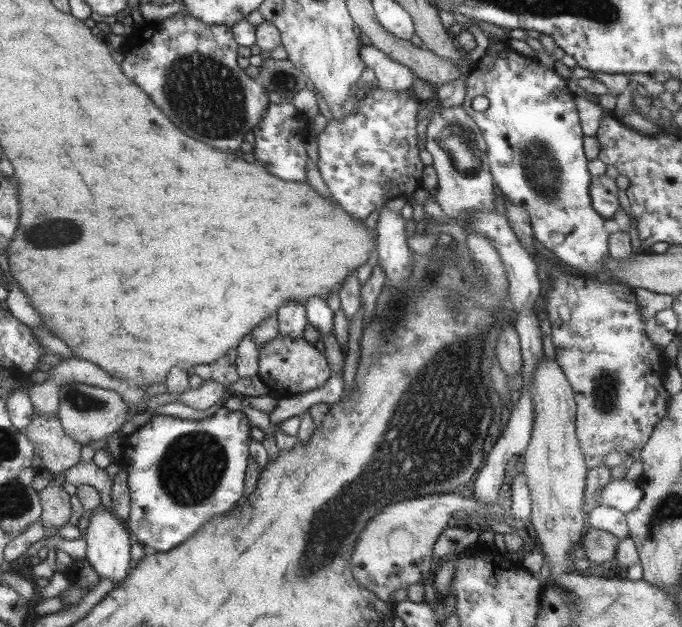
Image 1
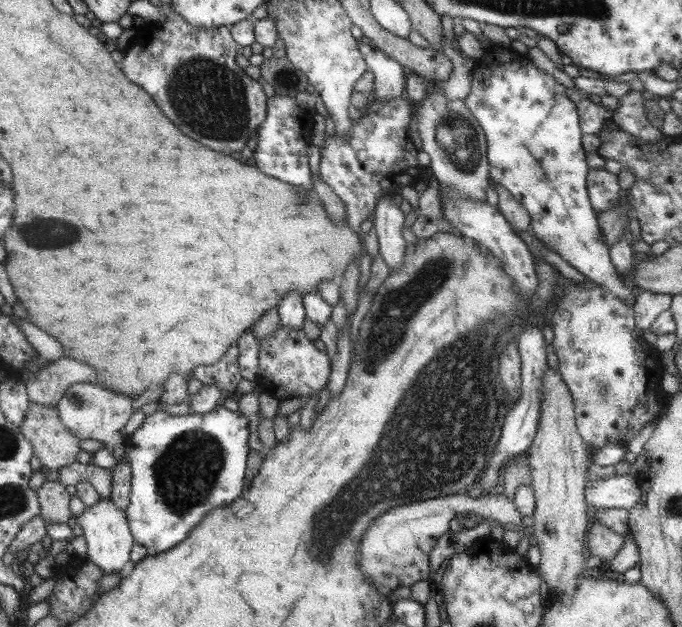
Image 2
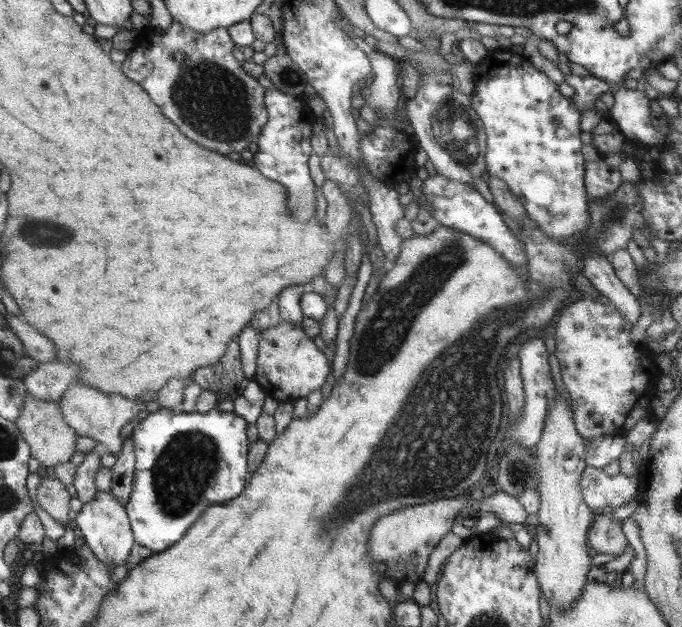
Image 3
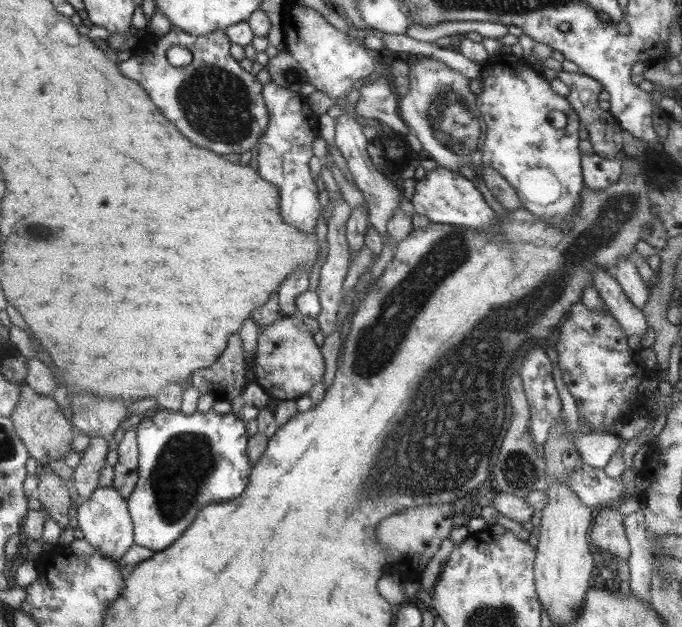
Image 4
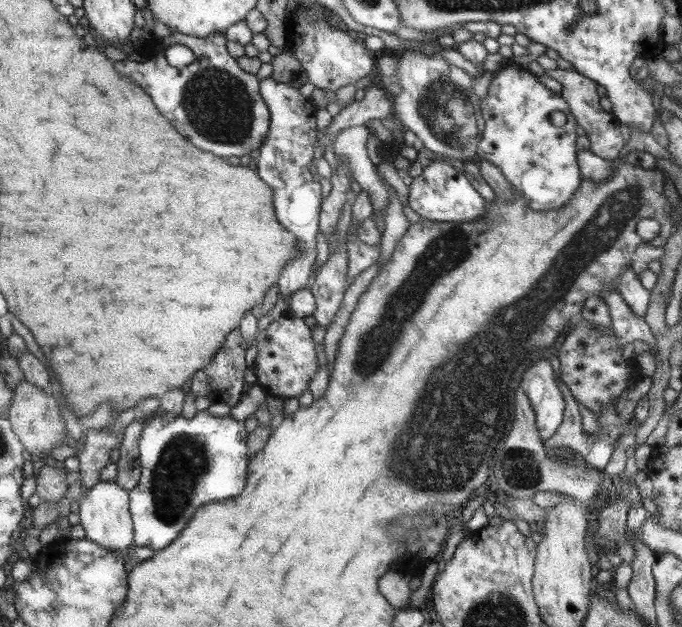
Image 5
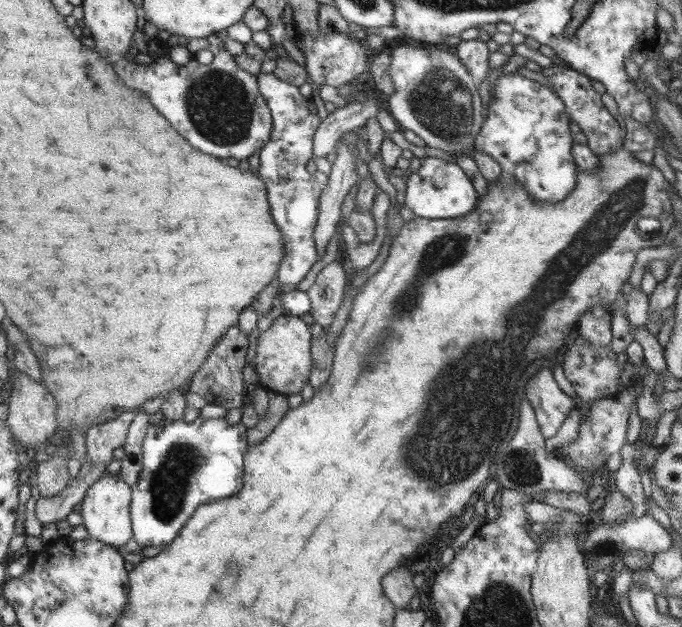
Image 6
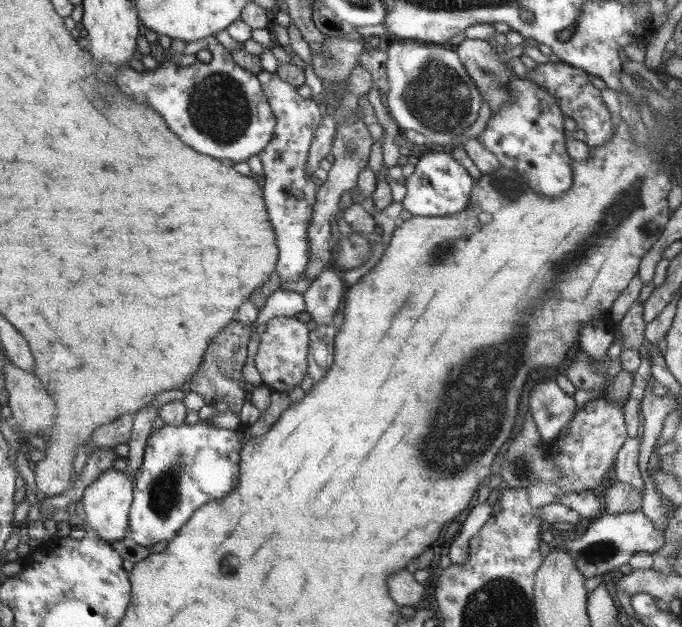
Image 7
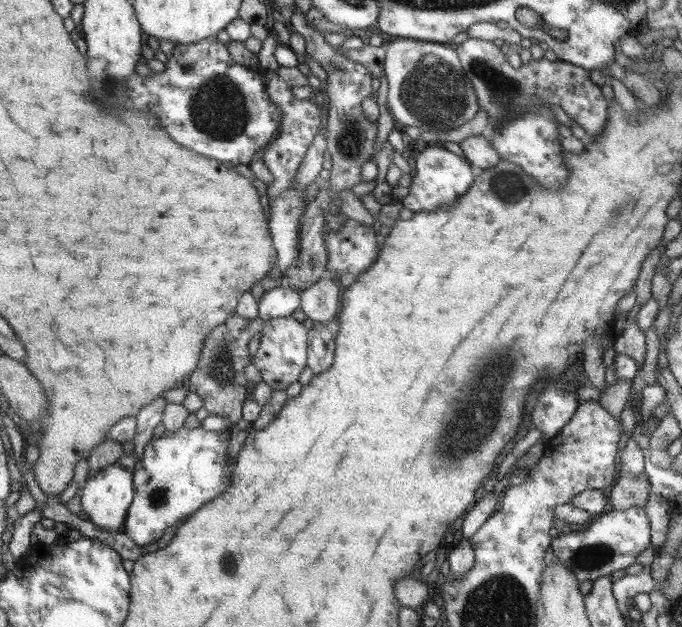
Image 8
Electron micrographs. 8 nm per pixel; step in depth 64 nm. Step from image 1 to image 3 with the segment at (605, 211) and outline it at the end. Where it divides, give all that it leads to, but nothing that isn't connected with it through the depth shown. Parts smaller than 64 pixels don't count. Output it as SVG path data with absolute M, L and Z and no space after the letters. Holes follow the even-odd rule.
M603 158L585 164L584 188L590 200L601 200L620 186L617 166L608 166Z

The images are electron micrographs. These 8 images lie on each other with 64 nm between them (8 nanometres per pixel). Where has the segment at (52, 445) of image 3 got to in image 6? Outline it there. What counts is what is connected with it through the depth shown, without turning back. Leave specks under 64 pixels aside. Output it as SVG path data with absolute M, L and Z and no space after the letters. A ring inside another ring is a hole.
M19 373L12 377L13 386L7 400L7 421L9 431L17 437L17 442L24 450L31 453L35 449L42 449L42 444L51 438L58 427L56 399L36 381L30 380L25 374Z

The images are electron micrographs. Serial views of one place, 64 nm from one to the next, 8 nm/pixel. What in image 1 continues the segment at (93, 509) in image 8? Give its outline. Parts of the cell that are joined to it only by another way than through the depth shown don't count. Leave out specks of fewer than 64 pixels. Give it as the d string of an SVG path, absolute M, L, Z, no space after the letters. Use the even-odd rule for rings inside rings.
M102 506L96 507L89 512L89 523L85 526L82 535L86 542L84 558L96 574L100 578L107 578L116 584L124 580L131 556L129 556L129 538L127 538L127 532L123 530L123 526L119 524L119 516L111 514L111 510L108 511Z

